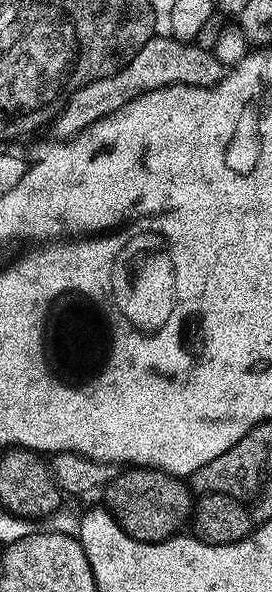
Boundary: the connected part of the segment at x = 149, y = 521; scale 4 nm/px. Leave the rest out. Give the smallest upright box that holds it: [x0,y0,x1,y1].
[106,468,193,542]

